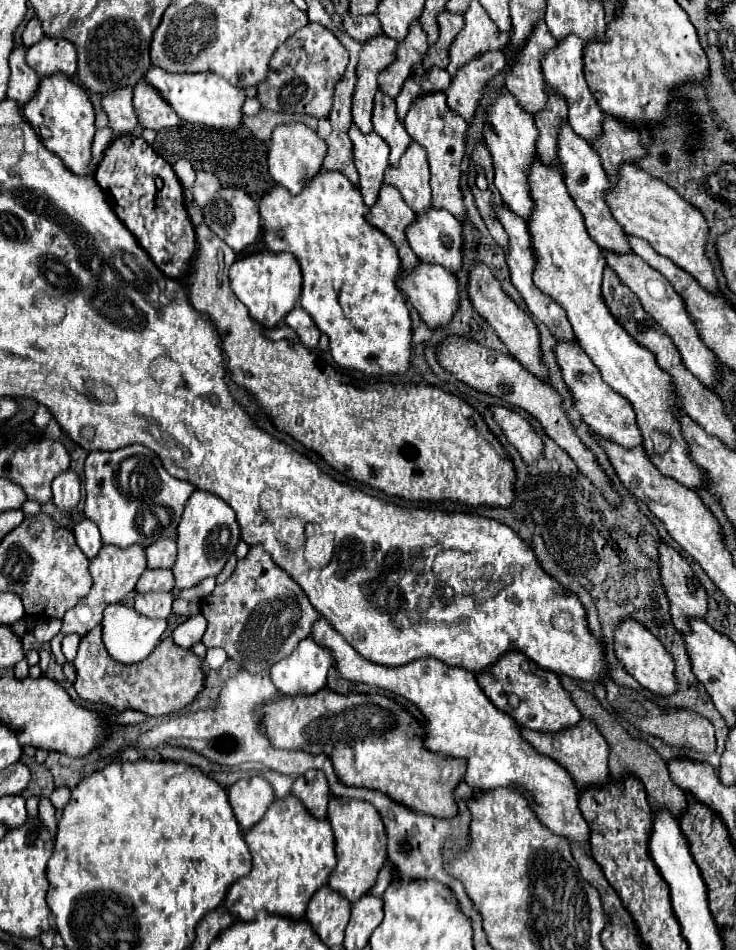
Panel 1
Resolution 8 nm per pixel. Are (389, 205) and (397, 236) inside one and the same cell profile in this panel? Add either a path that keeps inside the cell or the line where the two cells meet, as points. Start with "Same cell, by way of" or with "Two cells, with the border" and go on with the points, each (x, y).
Same cell, by way of (390, 223)

